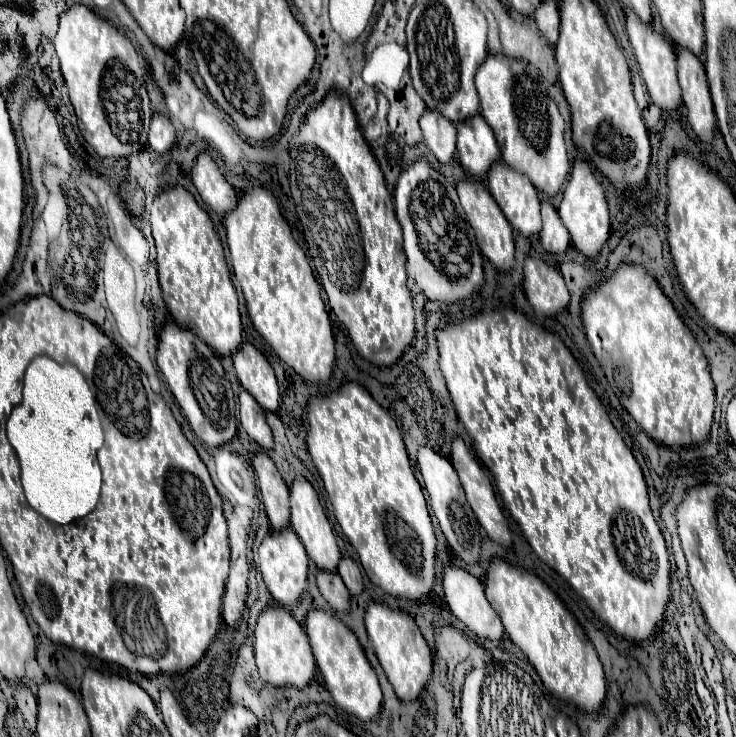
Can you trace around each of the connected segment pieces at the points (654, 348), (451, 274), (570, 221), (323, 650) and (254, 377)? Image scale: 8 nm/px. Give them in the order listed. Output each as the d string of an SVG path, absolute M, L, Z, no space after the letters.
M621 264L603 286L589 290L581 318L609 386L651 440L667 448L693 446L707 440L715 410L707 358L643 266Z
M427 160L407 166L395 186L395 214L403 228L403 250L407 256L407 274L423 290L425 298L443 304L469 298L483 286L483 256L465 220L453 184L447 182Z
M575 162L571 180L563 192L563 200L557 208L569 236L571 236L571 246L579 250L587 260L597 260L599 252L603 250L607 238L609 238L609 210L607 210L607 200L605 200L605 190L595 178L593 170L583 162Z
M311 610L305 620L305 630L313 648L313 656L317 662L317 668L325 680L327 690L331 692L335 704L361 718L361 720L375 720L381 712L381 688L377 682L377 676L373 668L369 666L365 652L357 640L357 636L341 624L333 614L325 610Z
M243 342L231 358L241 386L263 410L275 412L279 406L279 386L267 358L249 342Z

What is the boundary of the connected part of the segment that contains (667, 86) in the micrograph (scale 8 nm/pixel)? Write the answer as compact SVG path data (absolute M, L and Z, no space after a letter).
M633 12L627 14L627 34L629 34L629 42L633 46L633 54L639 62L641 76L647 86L647 94L649 94L651 102L655 106L659 106L661 110L677 110L681 104L681 90L679 90L679 82L677 82L677 64L675 64L675 52L671 48L671 42L667 38L663 38L661 34L657 34L651 24L641 24L641 20L637 20L637 16L633 16Z

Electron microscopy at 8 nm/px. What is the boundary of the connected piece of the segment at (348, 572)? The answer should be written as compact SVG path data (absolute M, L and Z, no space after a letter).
M341 558L339 566L337 566L337 574L343 578L345 586L349 588L351 596L359 596L363 592L363 578L361 578L361 570L355 564L353 558Z

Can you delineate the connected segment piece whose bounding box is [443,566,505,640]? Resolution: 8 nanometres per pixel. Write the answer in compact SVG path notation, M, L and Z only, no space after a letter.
M447 566L443 572L443 590L451 612L479 638L501 640L503 624L485 598L483 584L469 572Z

